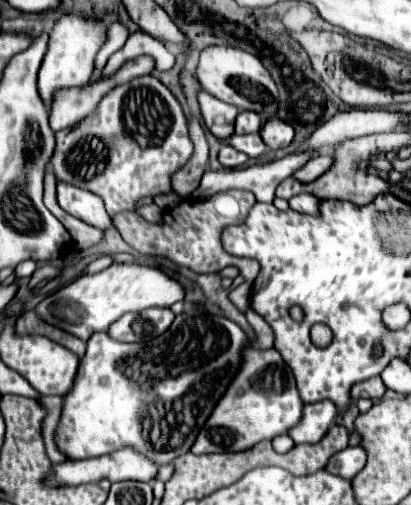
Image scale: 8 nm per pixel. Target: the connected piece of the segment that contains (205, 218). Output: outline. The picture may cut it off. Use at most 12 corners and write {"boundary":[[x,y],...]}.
{"boundary":[[249,190],[217,192],[163,212],[113,218],[145,256],[199,274],[237,266],[253,284],[261,266],[223,250],[217,234],[247,216]]}

